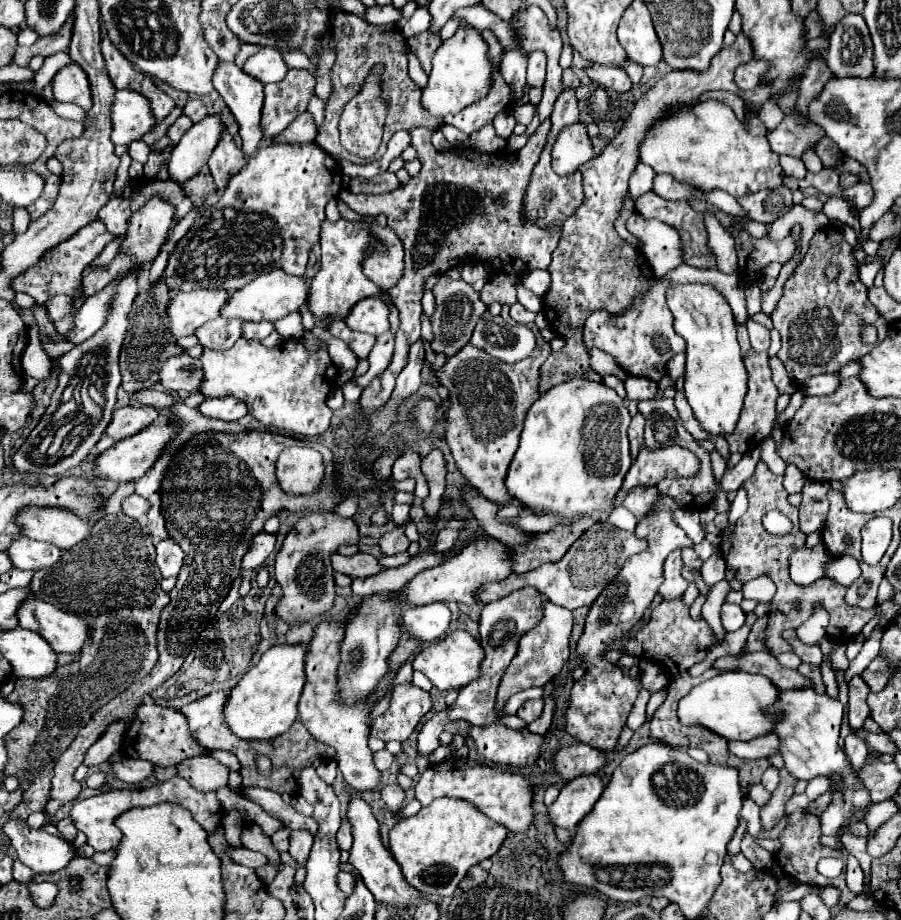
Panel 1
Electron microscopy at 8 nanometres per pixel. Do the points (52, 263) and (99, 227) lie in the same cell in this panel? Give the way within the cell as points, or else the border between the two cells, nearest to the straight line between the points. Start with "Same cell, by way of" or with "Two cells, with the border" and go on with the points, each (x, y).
Same cell, by way of (54, 258)

